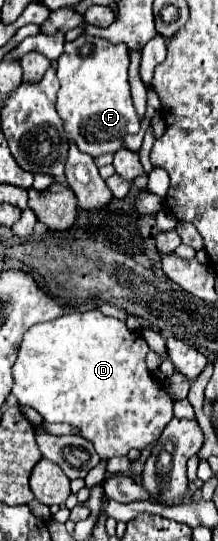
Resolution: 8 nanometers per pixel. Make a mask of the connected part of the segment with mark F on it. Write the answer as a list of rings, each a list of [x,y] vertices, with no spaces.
[[[80,35],[72,43],[66,43],[64,53],[58,59],[58,115],[78,149],[92,157],[118,151],[126,135],[136,135],[140,131],[140,121],[130,95],[128,65],[130,53],[126,45],[114,45],[102,37],[90,35]]]

